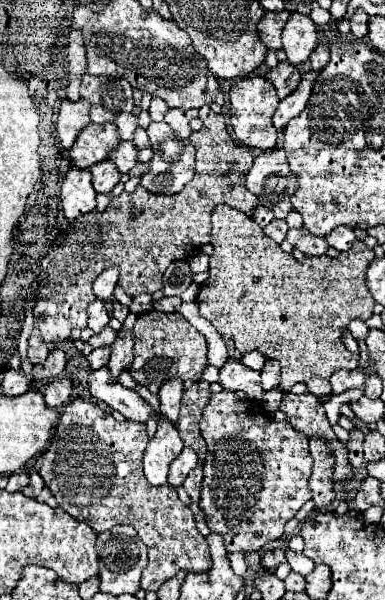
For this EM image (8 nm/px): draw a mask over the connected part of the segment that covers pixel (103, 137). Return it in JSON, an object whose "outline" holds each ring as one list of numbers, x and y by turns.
{"outline":[[88,124,76,138,70,158,76,168,90,168,108,158,108,154,120,144,120,134,114,124]]}

